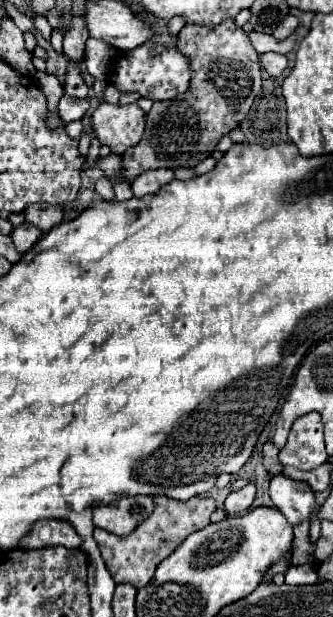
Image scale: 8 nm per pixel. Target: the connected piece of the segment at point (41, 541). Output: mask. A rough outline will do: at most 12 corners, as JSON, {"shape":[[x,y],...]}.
{"shape":[[37,522],[21,548],[79,548],[69,522]]}

